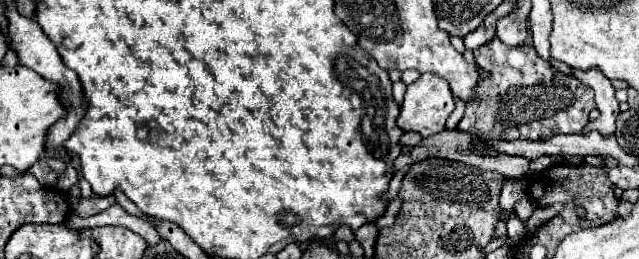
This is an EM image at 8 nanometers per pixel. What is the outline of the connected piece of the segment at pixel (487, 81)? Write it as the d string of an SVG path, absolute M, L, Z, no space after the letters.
M498 38L474 50L476 64L490 74L478 86L484 102L466 104L458 128L484 140L544 140L556 134L580 134L588 124L588 114L596 108L594 90L574 80L574 76L554 70L538 56L534 46L506 46Z

